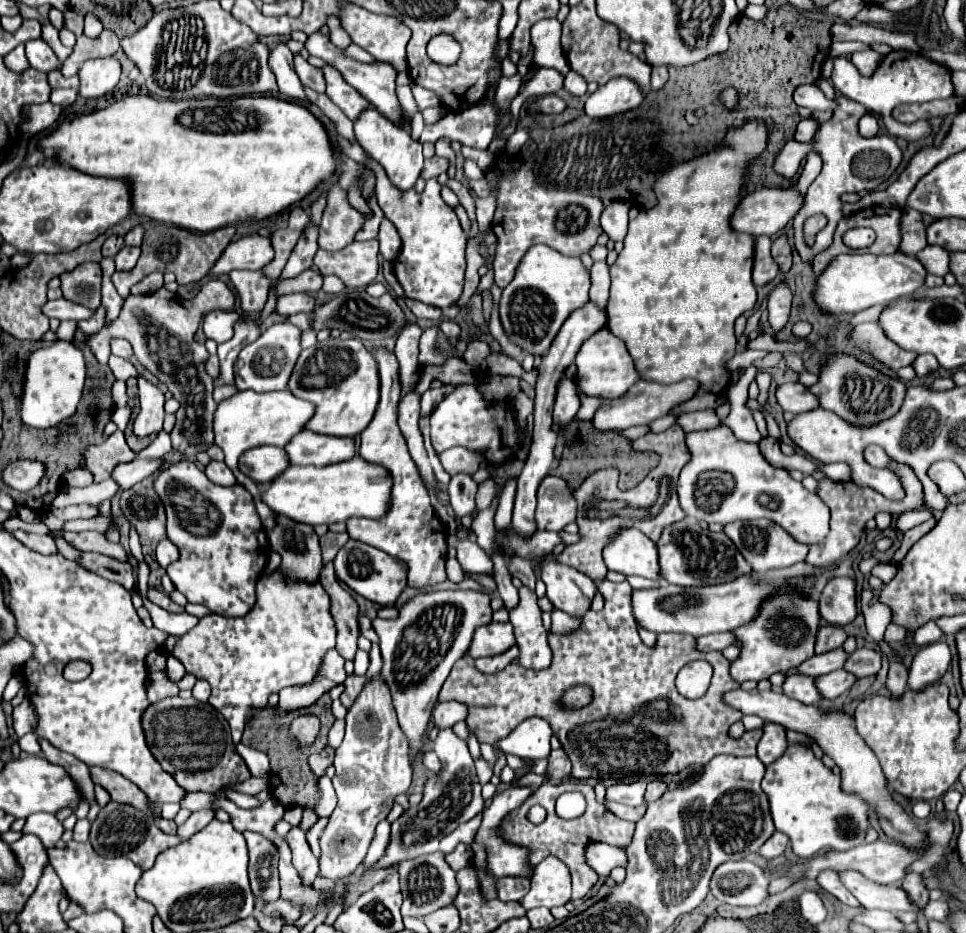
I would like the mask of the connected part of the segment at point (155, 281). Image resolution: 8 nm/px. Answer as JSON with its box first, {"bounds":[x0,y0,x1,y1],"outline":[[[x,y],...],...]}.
{"bounds":[131,273,163,295],"outline":[[[153,273],[153,275],[147,275],[143,281],[139,281],[137,285],[131,287],[131,293],[133,295],[143,295],[143,293],[155,293],[157,289],[163,287],[163,275],[161,273]]]}

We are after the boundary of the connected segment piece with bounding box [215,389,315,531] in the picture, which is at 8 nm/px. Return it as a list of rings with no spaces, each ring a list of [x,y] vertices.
[[[289,389],[285,391],[269,391],[269,393],[255,393],[255,391],[237,391],[233,397],[219,403],[215,413],[215,443],[225,453],[227,467],[235,473],[237,482],[242,484],[254,497],[255,505],[261,517],[263,528],[270,531],[275,527],[274,513],[262,502],[257,484],[237,469],[239,457],[261,445],[275,445],[285,447],[297,433],[301,433],[307,421],[313,417],[315,405],[295,397]]]

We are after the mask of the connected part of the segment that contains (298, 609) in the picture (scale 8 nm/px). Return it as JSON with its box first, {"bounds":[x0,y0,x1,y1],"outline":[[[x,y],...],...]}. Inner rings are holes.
{"bounds":[171,569,335,745],"outline":[[[283,569],[273,571],[271,575],[263,575],[257,581],[257,603],[245,617],[229,619],[221,615],[205,615],[199,619],[199,623],[179,637],[177,647],[171,655],[175,655],[187,669],[187,673],[193,673],[197,679],[205,679],[211,683],[213,691],[209,697],[209,703],[223,713],[223,717],[231,725],[233,741],[235,745],[241,741],[245,721],[255,715],[255,709],[261,709],[267,705],[267,697],[271,693],[277,693],[283,687],[289,685],[301,685],[315,681],[323,657],[329,649],[335,647],[335,621],[329,611],[331,597],[325,593],[319,581],[307,583],[307,581],[287,581],[287,575]]]}

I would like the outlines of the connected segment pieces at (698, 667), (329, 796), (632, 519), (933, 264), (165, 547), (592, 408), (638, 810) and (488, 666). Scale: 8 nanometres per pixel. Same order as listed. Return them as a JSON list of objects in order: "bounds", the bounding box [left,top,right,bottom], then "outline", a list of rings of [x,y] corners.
[{"bounds":[677,661,711,699],"outline":[[[703,661],[687,663],[677,675],[679,693],[685,695],[687,699],[703,697],[709,689],[709,675],[711,675],[709,663],[703,663]]]},{"bounds":[315,775,337,817],"outline":[[[325,775],[319,779],[319,793],[321,797],[315,803],[315,811],[319,813],[319,817],[329,817],[337,805],[337,797],[335,797],[335,789],[331,785],[331,779]]]},{"bounds":[555,423,691,583],"outline":[[[675,423],[667,431],[649,433],[645,437],[639,437],[633,445],[639,451],[659,453],[661,465],[657,465],[637,487],[633,487],[629,491],[621,491],[617,487],[617,479],[619,479],[617,469],[603,469],[603,471],[597,471],[591,477],[587,477],[587,481],[575,491],[575,499],[579,499],[577,525],[579,525],[581,541],[575,545],[567,545],[563,549],[563,553],[559,557],[555,557],[555,559],[559,559],[559,563],[579,569],[587,577],[591,577],[595,583],[605,581],[607,567],[603,563],[603,547],[611,541],[611,537],[615,537],[615,533],[619,533],[621,529],[627,529],[627,527],[635,527],[635,529],[643,531],[653,543],[657,543],[665,527],[681,521],[685,517],[683,509],[679,507],[677,491],[675,491],[679,471],[691,459],[691,453],[685,445],[685,431]]]},{"bounds":[917,245,949,277],"outline":[[[927,245],[923,251],[917,253],[917,259],[925,265],[925,269],[933,275],[945,277],[949,273],[947,261],[949,261],[949,251],[937,247],[937,245]]]},{"bounds":[157,539,179,567],"outline":[[[163,539],[159,545],[157,545],[157,561],[161,567],[167,567],[171,565],[173,561],[179,559],[179,549],[169,541],[169,539]]]},{"bounds":[574,389,604,421],"outline":[[[577,389],[577,393],[581,397],[581,409],[579,409],[574,420],[589,421],[593,418],[595,411],[601,407],[604,399],[585,395],[581,389]]]},{"bounds":[605,801,645,821],"outline":[[[605,801],[605,807],[611,809],[611,813],[619,815],[621,819],[627,819],[627,821],[639,821],[643,815],[645,815],[645,805],[639,805],[639,807],[625,807],[625,805],[611,805]]]},{"bounds":[465,645,519,673],"outline":[[[515,645],[515,647],[511,647],[507,653],[497,655],[497,657],[481,657],[481,659],[471,659],[471,657],[467,655],[465,659],[467,659],[467,661],[471,661],[475,667],[483,669],[483,673],[495,673],[495,671],[503,669],[503,665],[505,665],[507,661],[511,661],[511,657],[515,657],[515,653],[519,653],[519,651],[517,651],[517,645]]]}]

